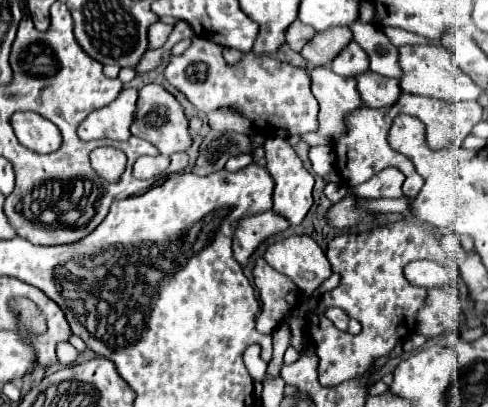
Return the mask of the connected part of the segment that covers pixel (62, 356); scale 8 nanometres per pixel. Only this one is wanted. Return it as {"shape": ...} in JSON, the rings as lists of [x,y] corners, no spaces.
{"shape":[[[61,343],[61,345],[57,345],[57,357],[59,357],[61,365],[73,365],[79,357],[79,351],[69,343]]]}

